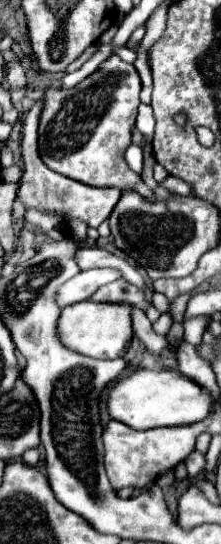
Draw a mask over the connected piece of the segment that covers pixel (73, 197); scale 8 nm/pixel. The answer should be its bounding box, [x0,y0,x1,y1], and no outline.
[18,101,120,227]

